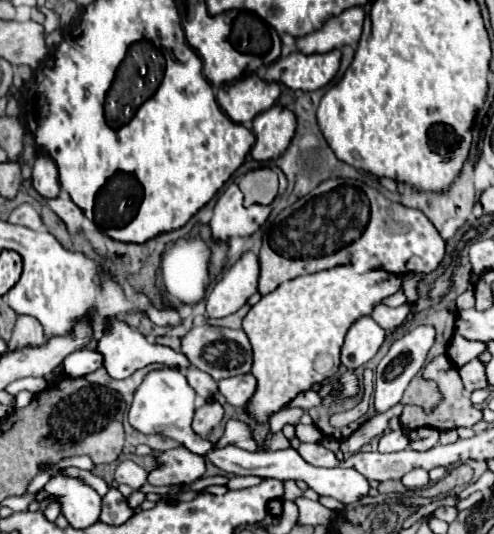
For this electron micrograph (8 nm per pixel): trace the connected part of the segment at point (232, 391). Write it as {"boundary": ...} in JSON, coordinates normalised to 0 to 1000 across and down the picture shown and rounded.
{"boundary":[[[506,699],[482,702],[482,706],[462,706],[462,710],[441,713],[441,732],[453,740],[457,755],[494,762],[518,732],[518,710]]]}

